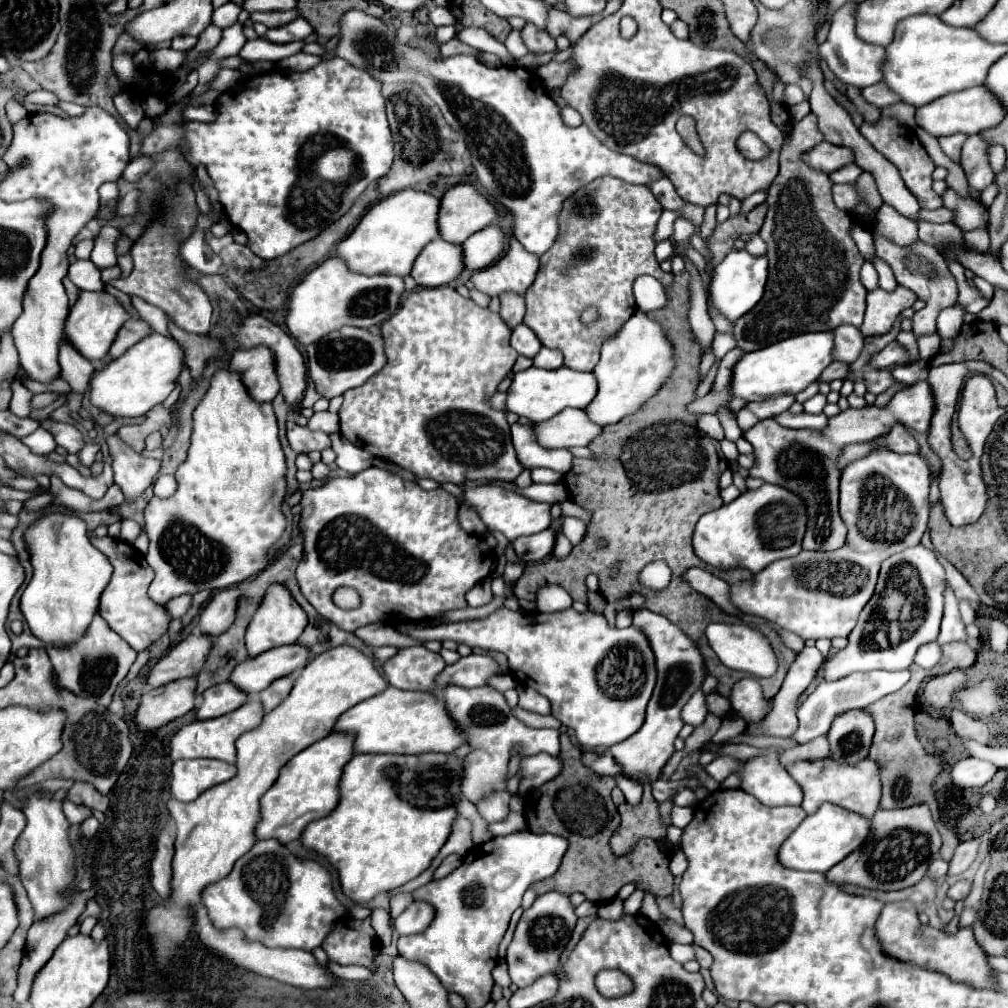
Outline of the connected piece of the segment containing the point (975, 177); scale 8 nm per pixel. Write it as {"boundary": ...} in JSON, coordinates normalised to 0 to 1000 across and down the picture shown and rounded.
{"boundary":[[[971,134],[959,136],[959,140],[953,148],[953,166],[957,170],[961,184],[967,189],[973,191],[977,186],[981,186],[985,182],[987,172],[979,160],[979,142]]]}

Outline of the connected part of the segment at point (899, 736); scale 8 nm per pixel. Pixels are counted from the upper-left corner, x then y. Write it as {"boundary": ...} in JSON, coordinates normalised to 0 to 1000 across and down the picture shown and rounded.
{"boundary":[[[878,689],[870,697],[862,699],[860,705],[868,711],[868,731],[862,745],[862,751],[872,757],[874,763],[874,777],[876,777],[876,791],[874,791],[874,803],[890,803],[890,801],[904,801],[910,797],[922,797],[928,814],[932,818],[932,824],[936,828],[936,840],[934,840],[934,852],[941,854],[945,850],[945,844],[951,836],[951,830],[947,824],[936,820],[932,814],[932,797],[926,785],[926,775],[932,769],[936,761],[932,761],[932,751],[922,749],[916,745],[910,729],[908,729],[908,689]]]}

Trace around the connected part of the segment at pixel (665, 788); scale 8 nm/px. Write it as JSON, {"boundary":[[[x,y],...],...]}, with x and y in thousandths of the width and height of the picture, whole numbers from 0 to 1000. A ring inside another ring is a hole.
{"boundary":[[[642,604],[630,606],[628,620],[636,622],[636,626],[646,636],[650,656],[652,656],[652,680],[650,680],[650,686],[642,699],[642,711],[640,711],[638,721],[628,731],[608,739],[606,749],[612,753],[614,759],[618,759],[618,767],[624,769],[626,773],[632,773],[636,777],[646,775],[648,791],[652,793],[652,797],[658,797],[672,787],[674,779],[666,777],[666,775],[656,775],[654,767],[670,745],[668,735],[680,719],[676,713],[676,701],[686,693],[688,686],[691,686],[695,682],[695,678],[699,674],[699,658],[697,658],[697,650],[693,648],[689,636],[686,632],[682,632],[672,620],[662,616],[658,610],[646,608]]]}

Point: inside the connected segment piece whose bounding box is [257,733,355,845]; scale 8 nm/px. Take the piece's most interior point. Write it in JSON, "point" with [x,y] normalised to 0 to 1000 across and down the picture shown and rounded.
{"point":[306,782]}

